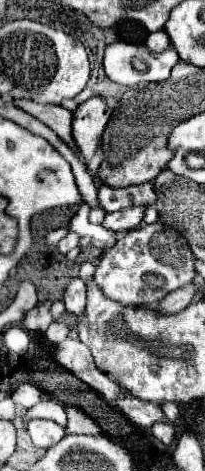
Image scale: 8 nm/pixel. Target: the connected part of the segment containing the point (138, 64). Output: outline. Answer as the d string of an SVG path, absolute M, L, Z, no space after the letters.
M118 41L108 45L104 51L106 77L120 85L164 81L170 77L170 71L178 61L180 57L174 47L166 49L166 53L150 55L146 45Z

